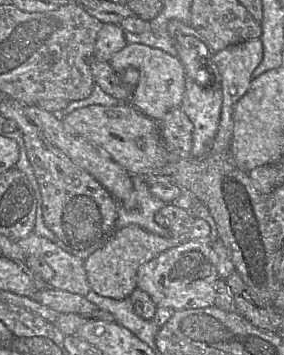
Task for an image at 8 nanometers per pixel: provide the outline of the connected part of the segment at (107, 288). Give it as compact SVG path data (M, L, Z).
M195 218L190 231L179 237L162 237L137 225L128 225L114 233L102 247L84 261L88 283L91 290L100 296L116 300L127 298L137 287L136 274L141 265L170 248L191 240L208 240L209 236L210 225L202 218Z

